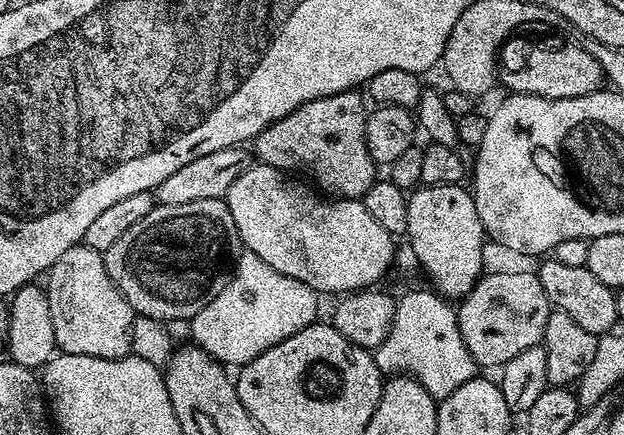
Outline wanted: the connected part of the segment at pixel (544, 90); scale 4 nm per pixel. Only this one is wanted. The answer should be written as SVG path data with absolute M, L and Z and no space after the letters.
M579 43L557 45L554 49L533 49L526 55L525 62L505 77L510 94L539 95L547 99L575 99L579 95L600 93L605 84L605 72L599 59Z

